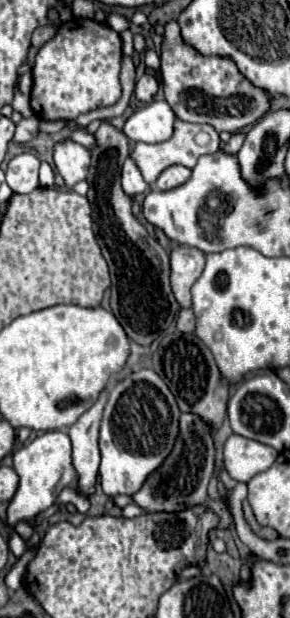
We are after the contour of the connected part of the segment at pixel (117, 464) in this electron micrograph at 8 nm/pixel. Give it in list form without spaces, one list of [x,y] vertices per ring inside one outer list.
[[[141,368],[117,382],[109,394],[103,420],[101,420],[101,488],[107,496],[135,494],[143,488],[151,472],[155,472],[163,460],[171,454],[179,436],[181,410],[175,396],[157,372]]]

